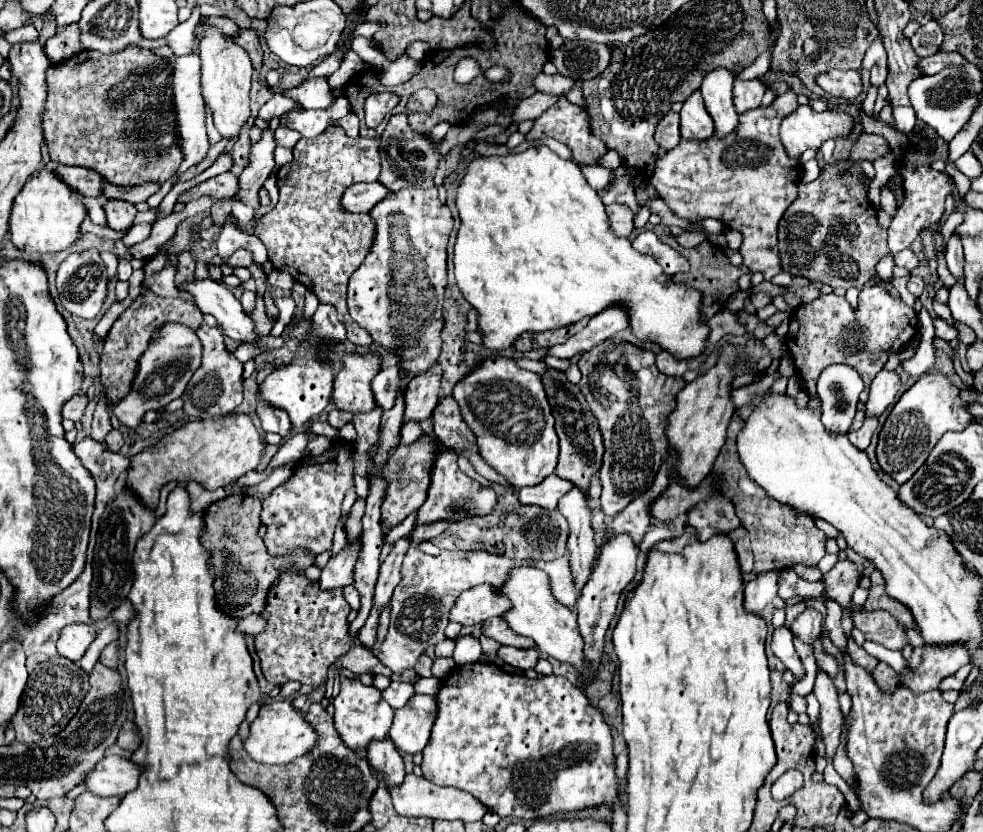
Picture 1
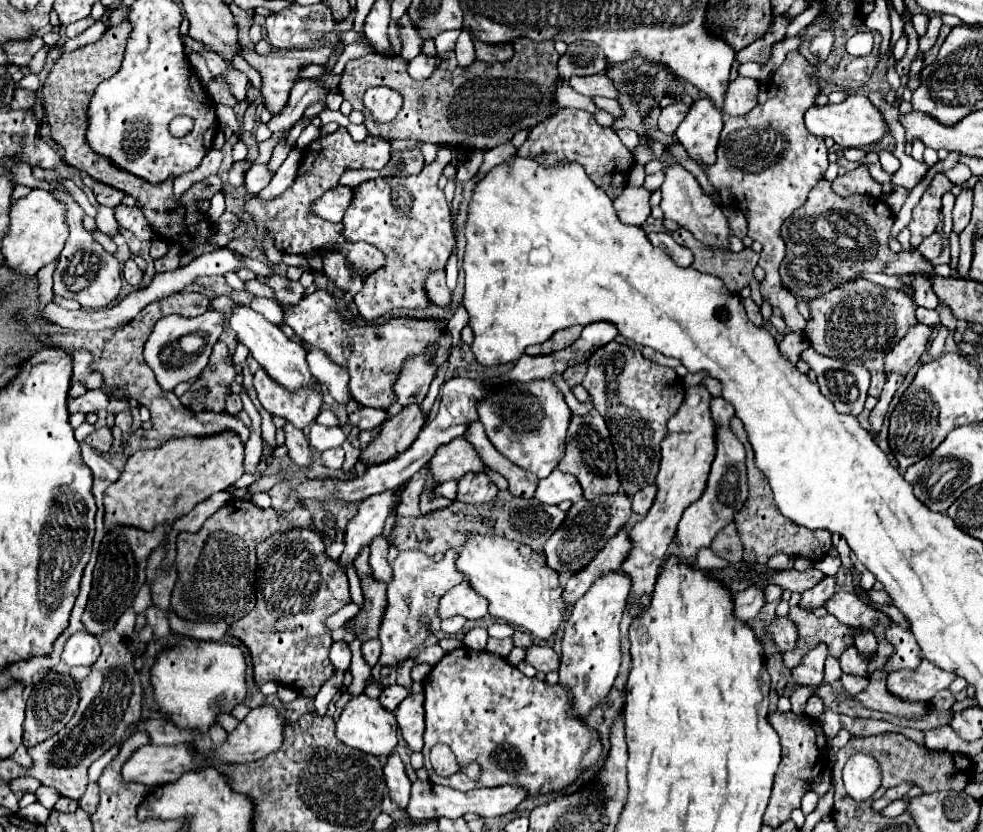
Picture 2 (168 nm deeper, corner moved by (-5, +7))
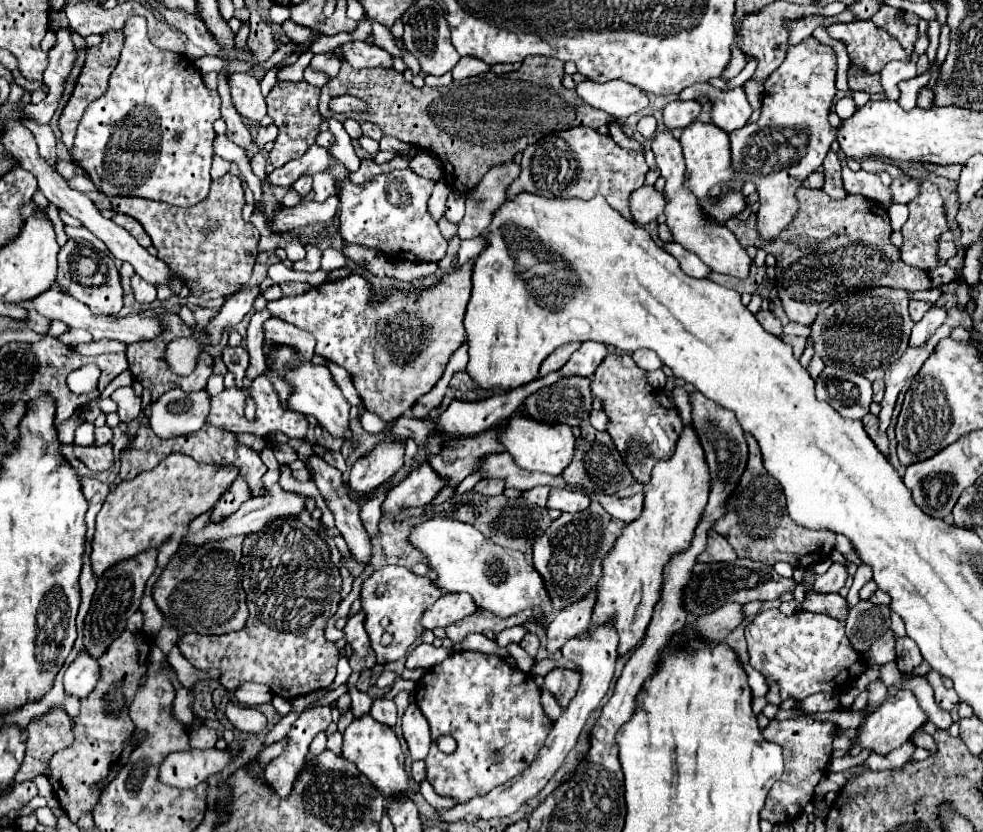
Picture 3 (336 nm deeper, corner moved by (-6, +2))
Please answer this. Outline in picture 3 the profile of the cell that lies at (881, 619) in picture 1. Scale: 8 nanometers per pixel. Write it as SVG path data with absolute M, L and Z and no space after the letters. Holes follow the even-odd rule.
M808 593L802 609L812 611L812 613L826 613L834 619L846 621L846 613L850 611L850 605L846 605L846 599L838 593Z

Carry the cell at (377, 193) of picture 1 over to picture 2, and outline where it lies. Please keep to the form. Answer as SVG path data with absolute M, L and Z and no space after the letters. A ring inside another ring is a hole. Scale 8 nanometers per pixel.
M337 186L333 190L327 190L321 198L317 198L311 204L309 212L329 222L341 222L341 216L345 214L345 208L349 206L349 196L351 196L349 186Z

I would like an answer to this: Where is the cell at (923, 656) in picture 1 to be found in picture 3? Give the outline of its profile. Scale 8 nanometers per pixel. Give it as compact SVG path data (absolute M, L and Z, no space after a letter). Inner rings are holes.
M900 689L896 691L896 695L888 697L864 723L862 727L862 733L858 737L858 745L860 747L868 747L868 749L874 749L876 753L888 753L896 747L900 747L904 741L910 739L910 735L926 723L926 715L919 706L918 699L914 697L912 691L906 691L906 689Z

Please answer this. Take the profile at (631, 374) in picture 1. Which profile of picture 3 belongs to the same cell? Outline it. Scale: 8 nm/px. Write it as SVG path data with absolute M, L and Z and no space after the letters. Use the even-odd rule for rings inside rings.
M608 353L604 361L598 365L590 385L592 395L600 399L602 409L610 419L608 433L612 441L616 443L634 479L642 485L650 481L652 469L660 459L668 459L670 455L674 455L678 435L684 427L678 411L658 405L658 391L646 381L646 375L648 371L638 369L638 365L634 365L632 355Z

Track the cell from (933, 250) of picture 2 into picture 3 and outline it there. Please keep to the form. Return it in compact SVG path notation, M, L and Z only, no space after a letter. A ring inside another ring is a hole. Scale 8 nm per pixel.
M946 231L942 239L938 239L938 261L948 261L950 257L954 257L956 253L956 245L952 239L952 233Z

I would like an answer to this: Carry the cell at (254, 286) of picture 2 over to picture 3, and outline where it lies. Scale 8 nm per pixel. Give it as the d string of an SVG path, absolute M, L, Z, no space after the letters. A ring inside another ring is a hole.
M472 263L462 269L446 275L440 285L426 291L390 291L388 301L382 305L368 305L366 297L370 295L366 279L360 275L348 275L344 279L328 281L318 287L312 287L308 293L298 297L282 297L278 301L270 301L266 309L274 317L282 317L284 321L296 325L298 329L308 331L316 339L316 353L326 361L332 361L344 367L352 383L364 403L364 407L376 413L382 421L392 421L406 413L424 393L428 393L436 381L442 377L442 371L450 359L450 355L464 343L464 313L470 299L470 275ZM390 333L390 339L380 335Z

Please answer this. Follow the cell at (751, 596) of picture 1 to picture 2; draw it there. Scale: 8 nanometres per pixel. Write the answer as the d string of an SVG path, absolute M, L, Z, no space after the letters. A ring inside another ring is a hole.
M747 588L743 592L737 592L733 596L733 614L741 622L747 622L757 616L757 612L763 608L763 590L759 588Z

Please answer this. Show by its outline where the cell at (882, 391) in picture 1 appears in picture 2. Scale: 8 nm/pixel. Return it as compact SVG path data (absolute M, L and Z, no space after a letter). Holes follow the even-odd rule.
M921 322L913 324L909 332L895 344L889 356L885 356L885 370L909 372L927 352L927 344L931 342L931 336L933 336L933 326Z

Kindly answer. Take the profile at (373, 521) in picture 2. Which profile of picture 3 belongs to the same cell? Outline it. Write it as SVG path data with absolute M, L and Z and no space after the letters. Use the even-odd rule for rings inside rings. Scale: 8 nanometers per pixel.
M422 465L412 471L404 481L400 481L396 489L388 491L382 503L382 513L394 515L408 507L424 507L436 497L442 487L444 481L436 475L436 471L430 465Z

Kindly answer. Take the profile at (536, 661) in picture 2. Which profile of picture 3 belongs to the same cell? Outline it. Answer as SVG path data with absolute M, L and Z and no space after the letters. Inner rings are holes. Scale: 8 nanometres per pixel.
M560 667L552 669L544 677L544 689L554 693L554 697L560 701L562 709L566 709L566 705L570 703L574 693L578 691L578 683L580 683L580 675L576 671L560 669Z

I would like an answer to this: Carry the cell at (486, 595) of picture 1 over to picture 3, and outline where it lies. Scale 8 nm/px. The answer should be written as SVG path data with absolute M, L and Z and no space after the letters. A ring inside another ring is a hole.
M444 593L422 617L422 625L426 629L448 627L456 621L462 621L478 611L474 599L468 593Z

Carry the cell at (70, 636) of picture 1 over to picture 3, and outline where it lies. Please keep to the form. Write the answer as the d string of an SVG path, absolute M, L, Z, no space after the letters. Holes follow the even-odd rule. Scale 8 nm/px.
M86 649L78 653L78 657L68 665L64 673L64 687L68 695L86 697L98 681L98 661L90 659Z

